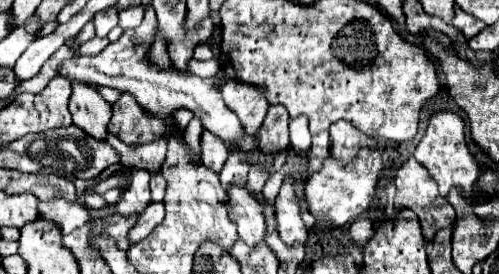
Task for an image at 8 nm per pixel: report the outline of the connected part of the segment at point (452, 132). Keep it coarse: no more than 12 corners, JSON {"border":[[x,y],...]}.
{"border":[[434,112],[414,158],[442,196],[472,194],[478,164],[456,112]]}

